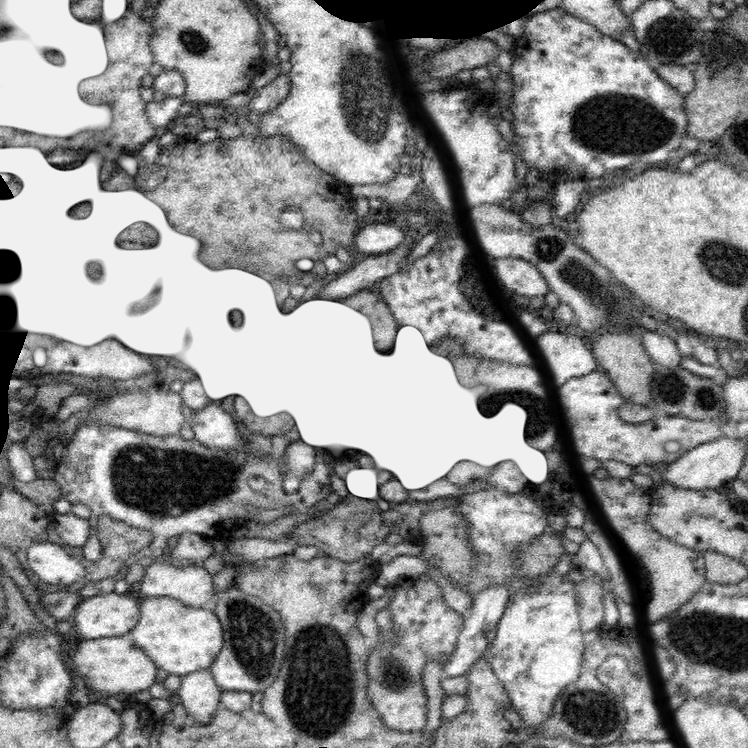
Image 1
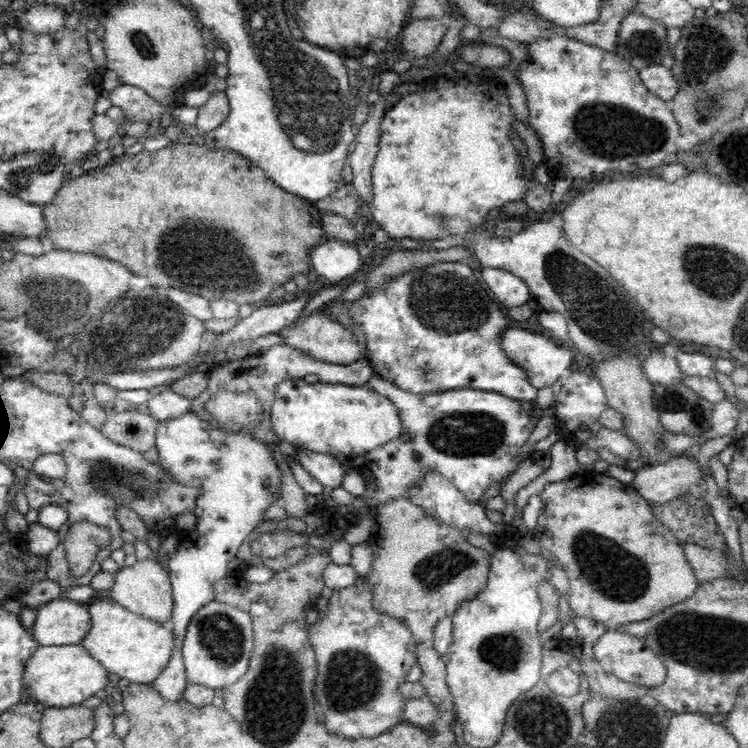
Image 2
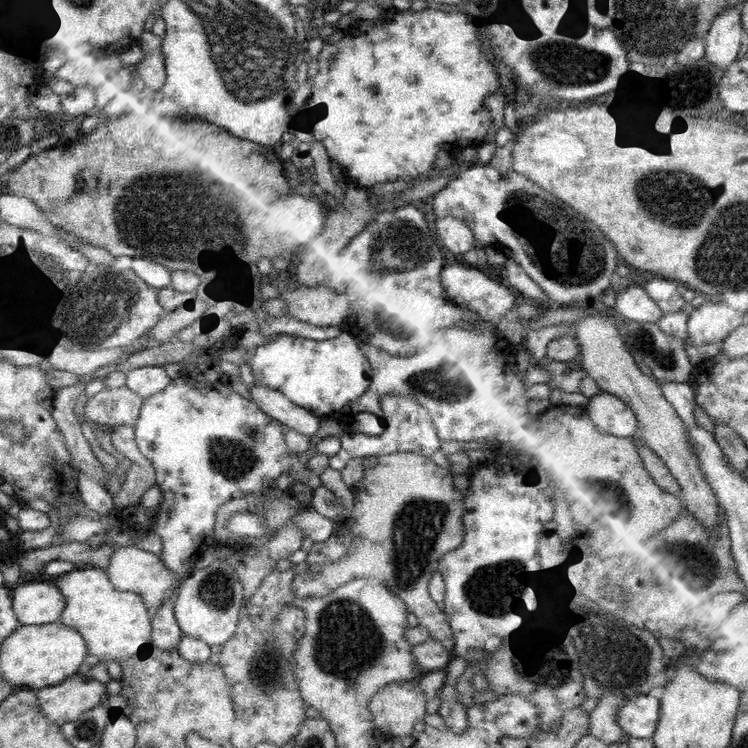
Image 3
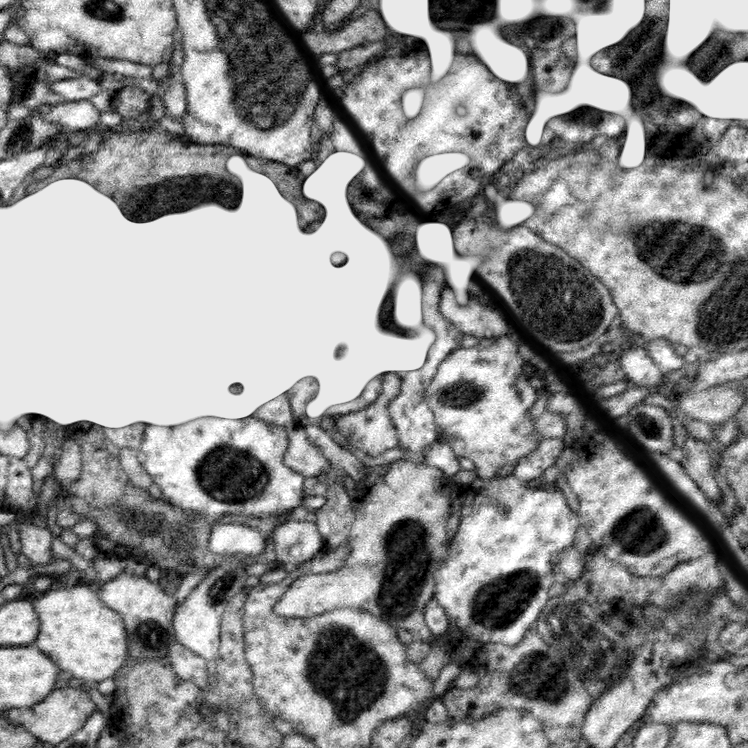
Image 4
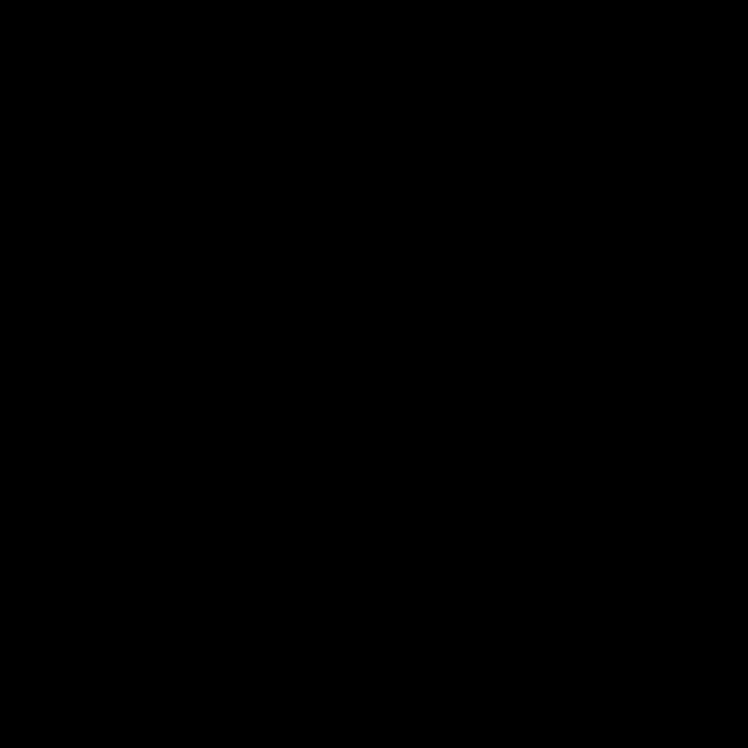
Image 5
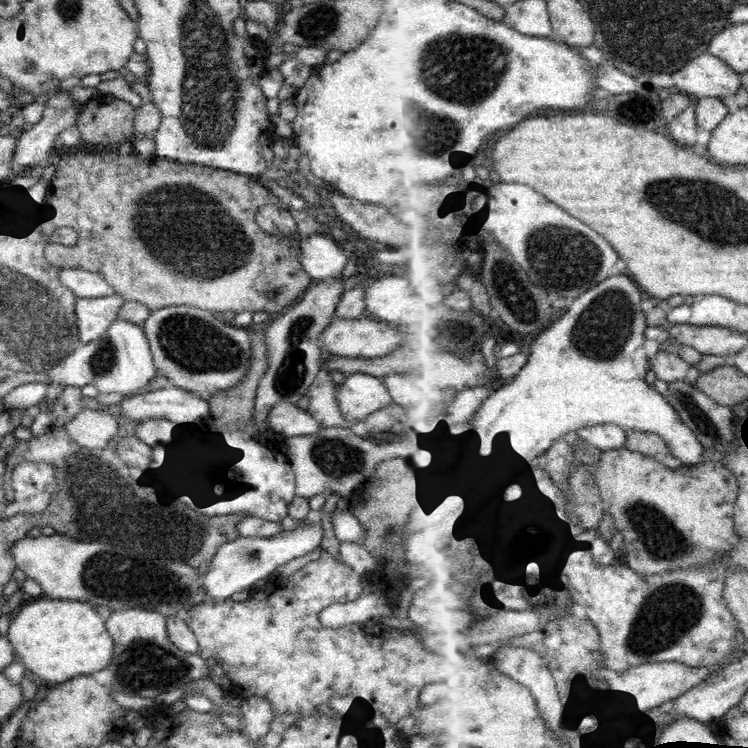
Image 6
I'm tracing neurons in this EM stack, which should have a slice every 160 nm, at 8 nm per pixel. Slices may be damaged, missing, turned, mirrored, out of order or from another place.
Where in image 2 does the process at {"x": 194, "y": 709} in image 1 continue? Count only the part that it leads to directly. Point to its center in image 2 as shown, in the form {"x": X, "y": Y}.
{"x": 238, "y": 477}

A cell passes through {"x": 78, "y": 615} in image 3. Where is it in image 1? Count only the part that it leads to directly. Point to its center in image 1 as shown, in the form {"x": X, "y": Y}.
{"x": 181, "y": 639}

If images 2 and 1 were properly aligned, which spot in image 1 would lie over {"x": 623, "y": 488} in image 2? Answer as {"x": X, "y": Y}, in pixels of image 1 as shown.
{"x": 630, "y": 487}

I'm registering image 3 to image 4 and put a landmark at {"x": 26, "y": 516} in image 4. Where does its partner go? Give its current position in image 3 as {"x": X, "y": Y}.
{"x": 29, "y": 501}

